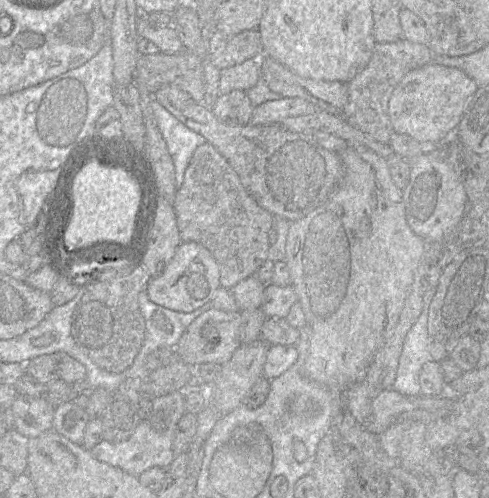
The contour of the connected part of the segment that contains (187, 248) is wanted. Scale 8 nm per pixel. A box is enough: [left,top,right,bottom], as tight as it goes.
[146,242,220,313]

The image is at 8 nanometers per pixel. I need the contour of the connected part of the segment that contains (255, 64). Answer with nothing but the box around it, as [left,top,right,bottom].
[219,59,260,94]

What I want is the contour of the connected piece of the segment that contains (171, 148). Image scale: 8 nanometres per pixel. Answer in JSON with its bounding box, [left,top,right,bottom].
[151,97,206,191]

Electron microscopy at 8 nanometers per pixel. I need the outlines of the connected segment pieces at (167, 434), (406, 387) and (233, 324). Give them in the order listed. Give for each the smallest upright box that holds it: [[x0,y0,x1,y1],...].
[[90,391,185,477],[392,287,436,396],[174,308,242,366]]

